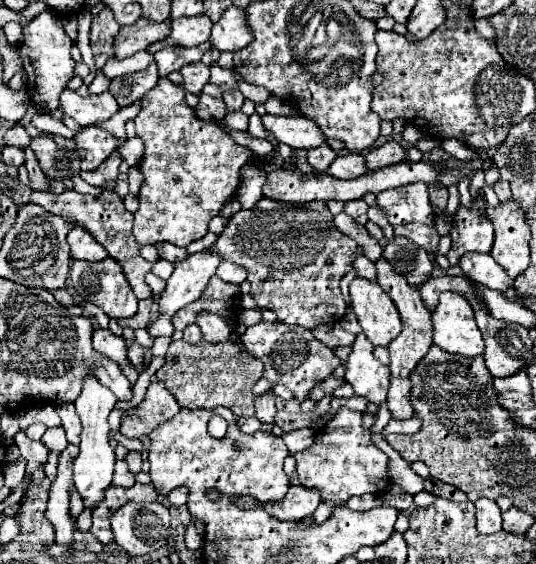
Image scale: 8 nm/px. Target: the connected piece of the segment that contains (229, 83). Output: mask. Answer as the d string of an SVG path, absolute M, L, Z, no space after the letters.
M211 65L211 83L219 85L221 91L231 91L231 89L237 89L237 79L235 79L235 71L227 71L227 69L221 69L219 65Z

